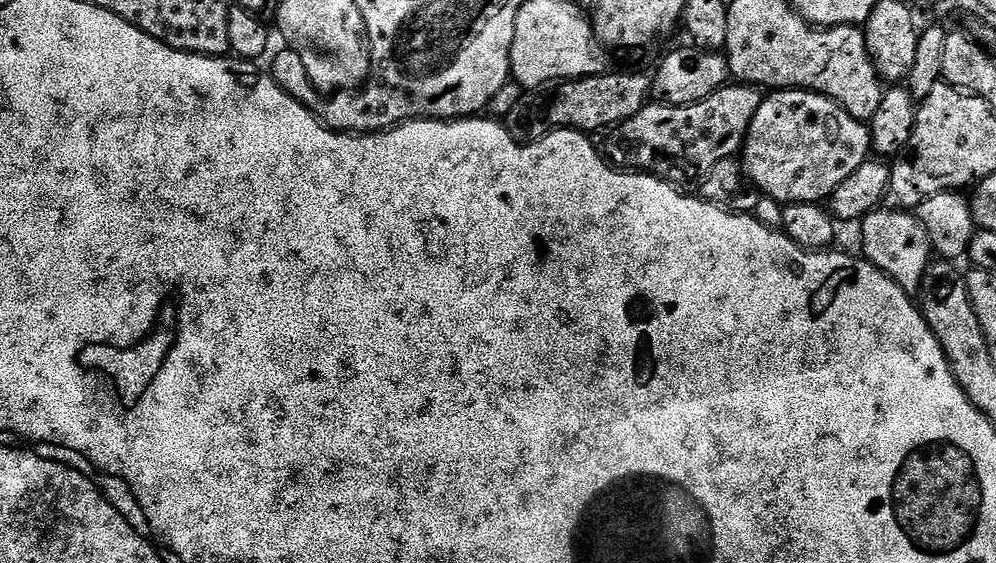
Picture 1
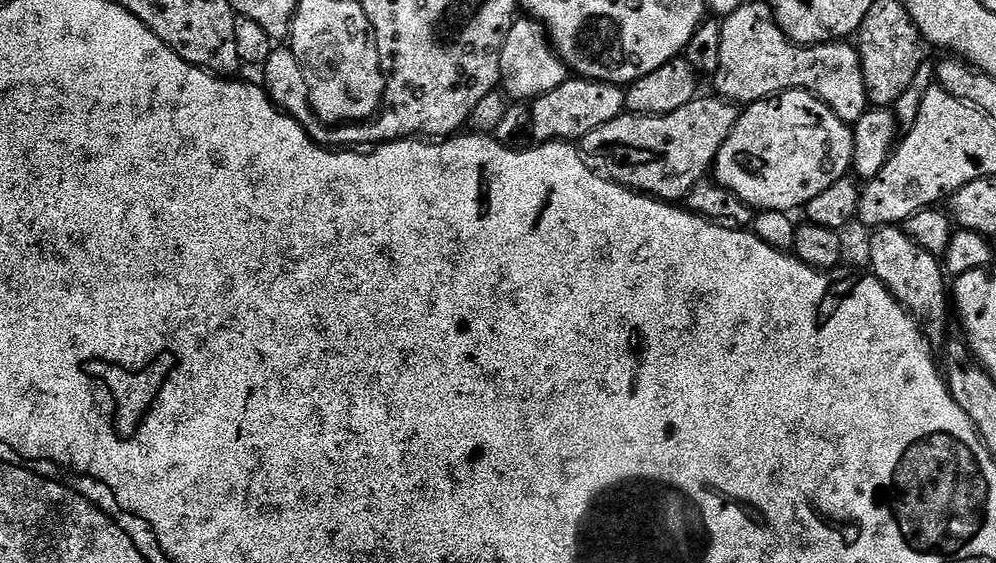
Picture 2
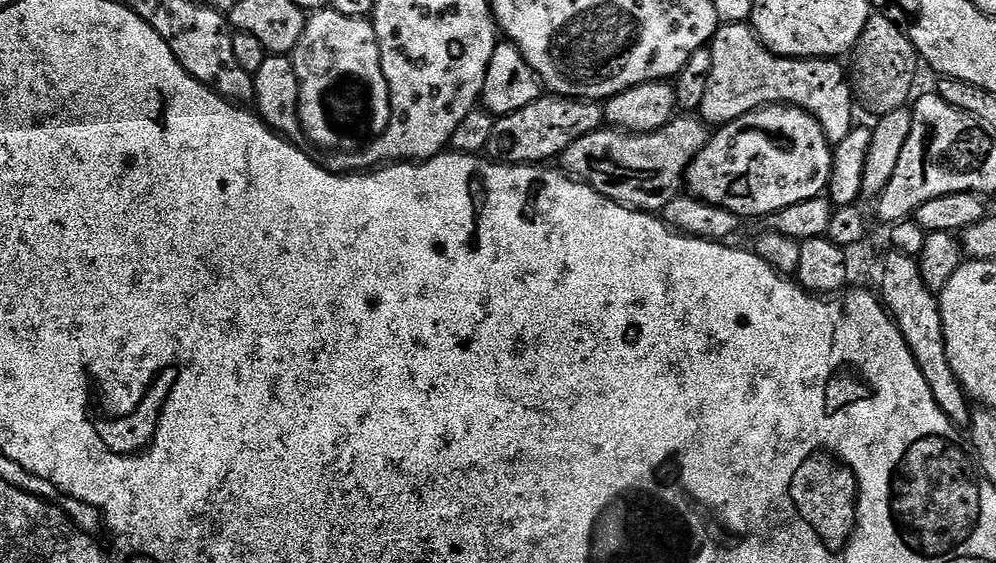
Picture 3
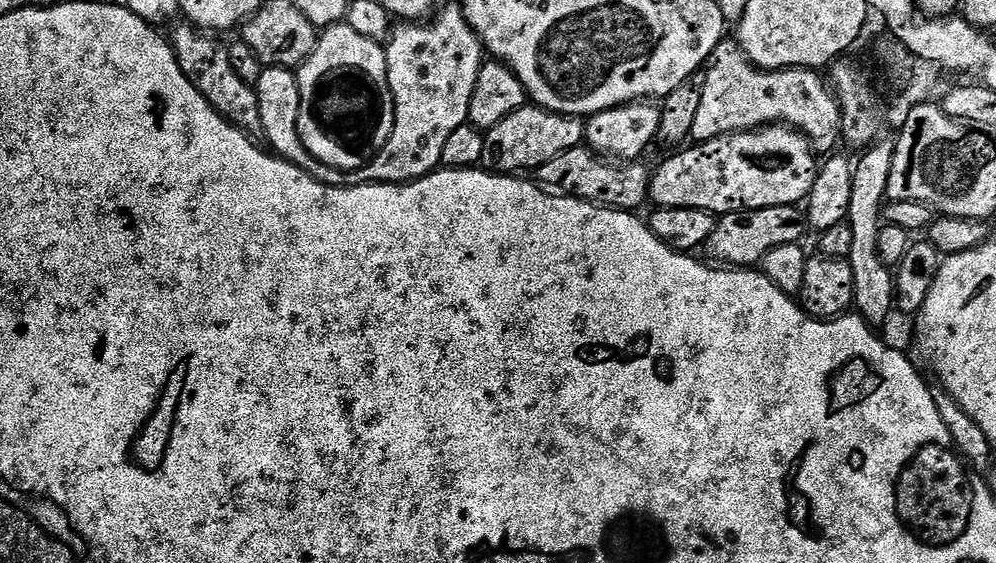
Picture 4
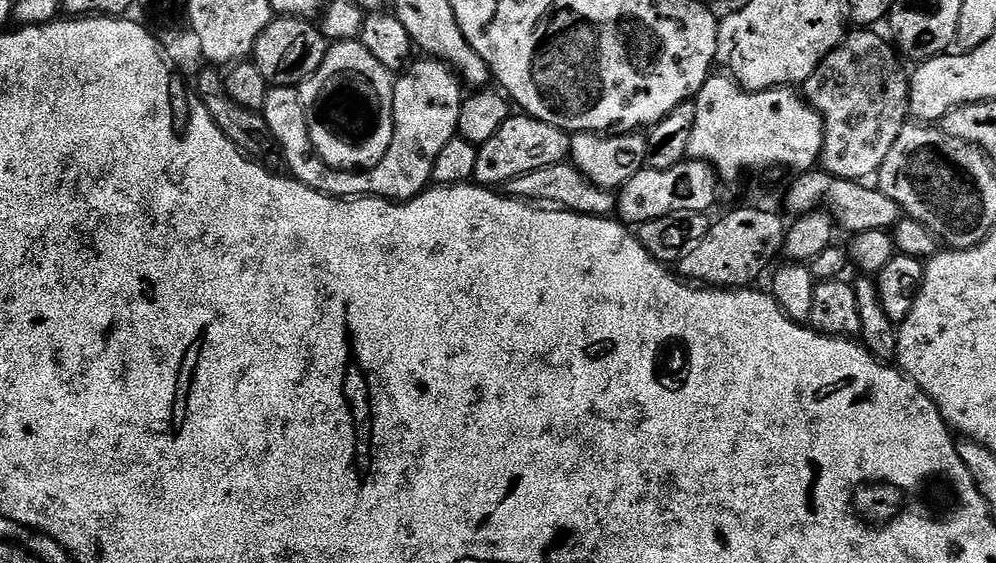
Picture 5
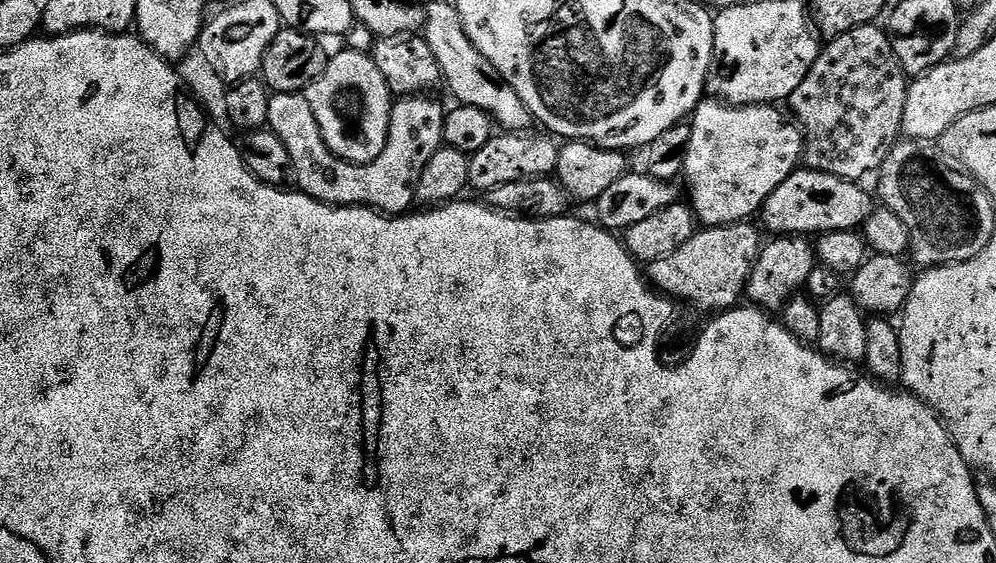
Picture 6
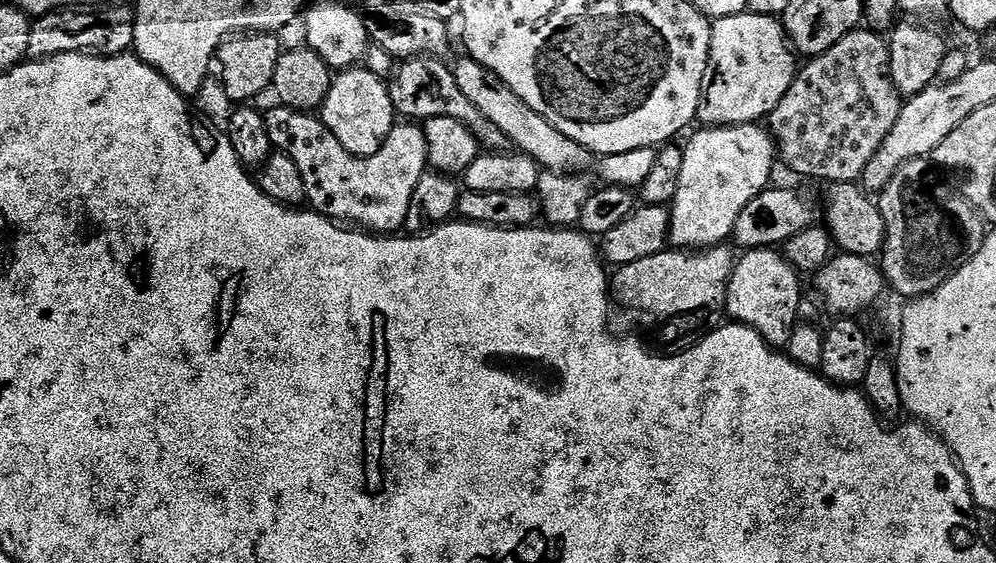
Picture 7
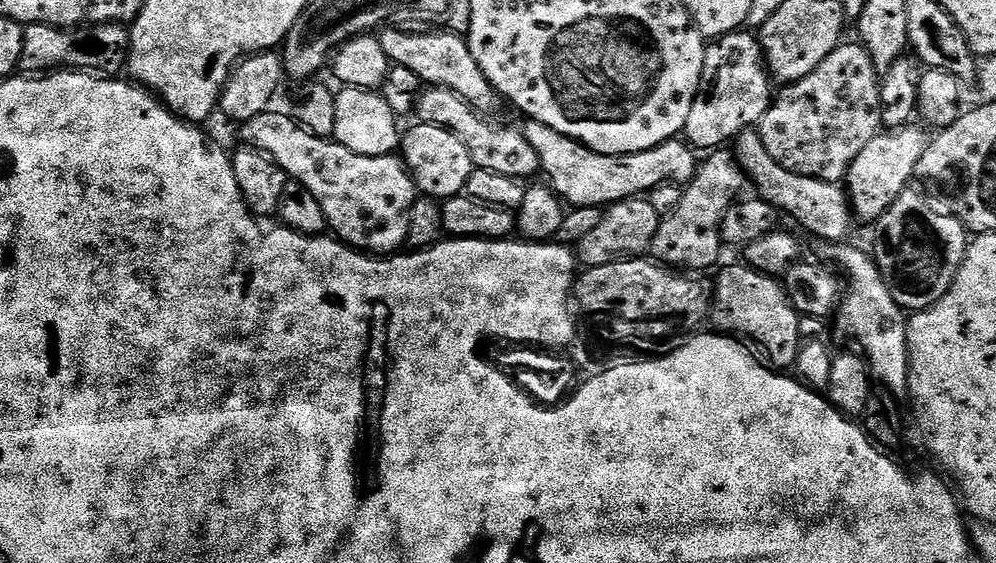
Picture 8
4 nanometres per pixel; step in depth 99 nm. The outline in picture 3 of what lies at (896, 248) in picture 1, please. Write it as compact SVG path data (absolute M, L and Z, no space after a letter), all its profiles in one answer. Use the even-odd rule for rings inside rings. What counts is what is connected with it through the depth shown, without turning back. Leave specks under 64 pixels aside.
M895 250L889 253L884 260L884 277L880 280L880 288L878 287L879 295L898 330L906 338L906 346L910 346L914 362L918 362L922 378L926 378L926 386L930 386L930 394L934 394L940 409L952 419L957 428L967 429L972 421L973 405L968 393L958 382L954 370L950 370L950 358L946 358L946 338L939 295L932 292L930 286L926 286L926 278L922 278L917 257Z

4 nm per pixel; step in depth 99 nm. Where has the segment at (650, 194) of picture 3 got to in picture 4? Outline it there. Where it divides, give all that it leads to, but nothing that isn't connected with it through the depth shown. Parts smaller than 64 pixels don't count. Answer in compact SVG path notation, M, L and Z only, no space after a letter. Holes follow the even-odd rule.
M587 146L571 148L558 158L535 169L535 183L541 188L561 196L579 196L591 204L602 204L606 208L640 210L650 196L650 168L644 162L609 162L601 158Z

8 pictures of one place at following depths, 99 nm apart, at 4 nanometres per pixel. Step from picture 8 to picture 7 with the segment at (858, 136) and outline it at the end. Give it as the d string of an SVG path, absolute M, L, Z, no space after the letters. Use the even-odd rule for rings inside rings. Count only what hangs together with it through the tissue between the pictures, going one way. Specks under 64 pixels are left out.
M857 30L846 34L821 56L811 57L808 64L797 71L786 98L774 106L766 124L776 141L776 150L782 164L808 180L828 180L829 185L851 184L864 175L870 158L878 154L886 134L894 130L902 107L901 94L891 81L889 41L879 32Z

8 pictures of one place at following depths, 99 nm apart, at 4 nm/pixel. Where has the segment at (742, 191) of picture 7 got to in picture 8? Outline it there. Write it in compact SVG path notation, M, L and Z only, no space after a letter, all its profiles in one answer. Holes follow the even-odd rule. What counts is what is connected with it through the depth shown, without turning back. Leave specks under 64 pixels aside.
M716 150L709 156L712 157L697 167L696 177L684 188L678 210L659 221L650 249L651 255L659 263L665 266L685 264L693 268L688 270L696 274L700 274L703 268L717 267L716 259L722 249L720 223L726 210L741 195L739 192L746 185L746 177L731 151Z

